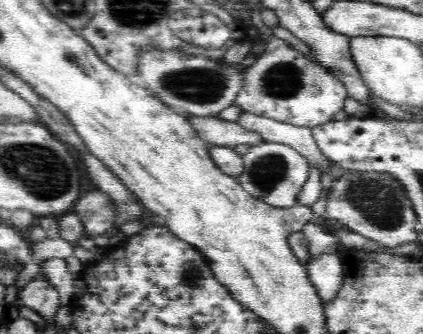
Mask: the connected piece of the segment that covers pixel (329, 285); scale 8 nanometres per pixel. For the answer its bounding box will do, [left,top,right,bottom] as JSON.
[306,252,342,303]

